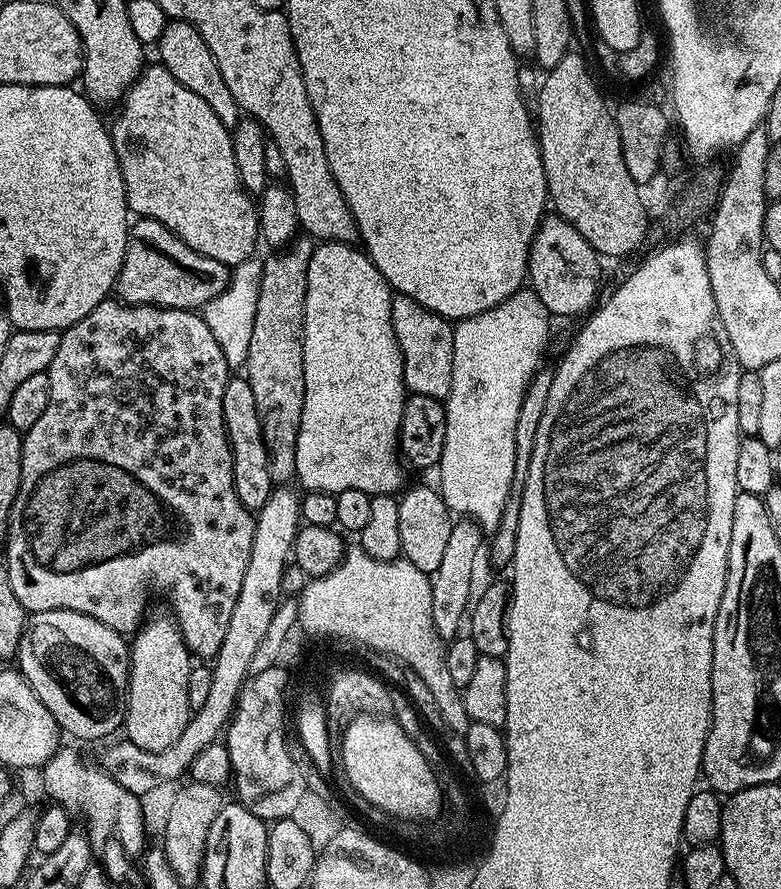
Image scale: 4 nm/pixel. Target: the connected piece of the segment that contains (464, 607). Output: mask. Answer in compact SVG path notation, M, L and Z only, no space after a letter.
M467 518L457 519L452 525L452 533L444 551L442 562L438 566L436 573L431 577L432 597L430 598L430 614L434 618L434 630L438 633L440 639L445 642L451 642L461 635L462 628L460 628L460 623L463 620L465 623L466 613L469 611L470 601L474 596L474 591L472 592L472 575L476 572L476 555L482 552L480 539L482 539L482 533L479 526L473 520Z

